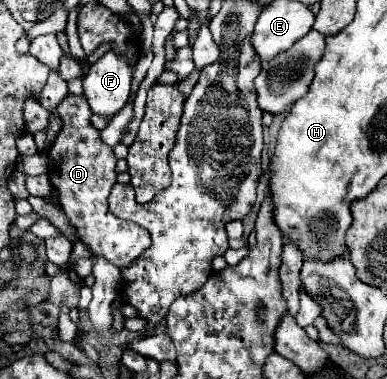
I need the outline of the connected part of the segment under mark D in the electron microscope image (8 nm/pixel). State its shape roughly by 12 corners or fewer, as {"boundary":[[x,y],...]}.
{"boundary":[[85,95],[59,105],[47,157],[59,205],[91,255],[127,269],[151,247],[107,207],[117,157]]}

